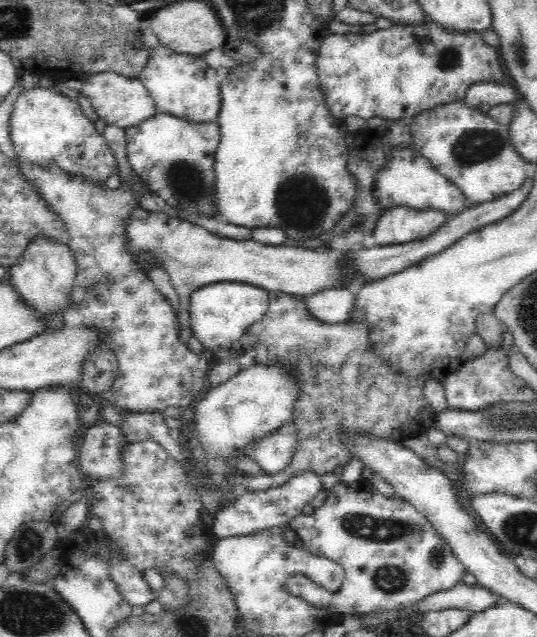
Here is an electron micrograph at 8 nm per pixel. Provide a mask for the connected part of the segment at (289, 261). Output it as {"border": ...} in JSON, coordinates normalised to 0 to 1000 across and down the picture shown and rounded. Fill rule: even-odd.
{"border":[[[264,327],[246,330],[242,342],[236,347],[235,372],[244,386],[268,397],[287,400],[294,410],[302,410],[302,421],[313,429],[317,443],[331,466],[335,466],[335,480],[331,480],[330,496],[331,509],[341,516],[354,515],[352,498],[352,465],[380,447],[393,447],[406,443],[454,443],[479,449],[501,460],[518,457],[529,462],[540,462],[553,468],[568,469],[600,455],[618,455],[618,452],[641,452],[654,446],[659,449],[670,436],[670,425],[659,419],[652,422],[644,410],[644,397],[624,394],[622,391],[568,391],[566,388],[521,385],[492,385],[475,377],[432,377],[430,374],[413,374],[404,367],[395,367],[372,355],[365,355],[335,342],[315,339],[307,333],[276,333]]]}

